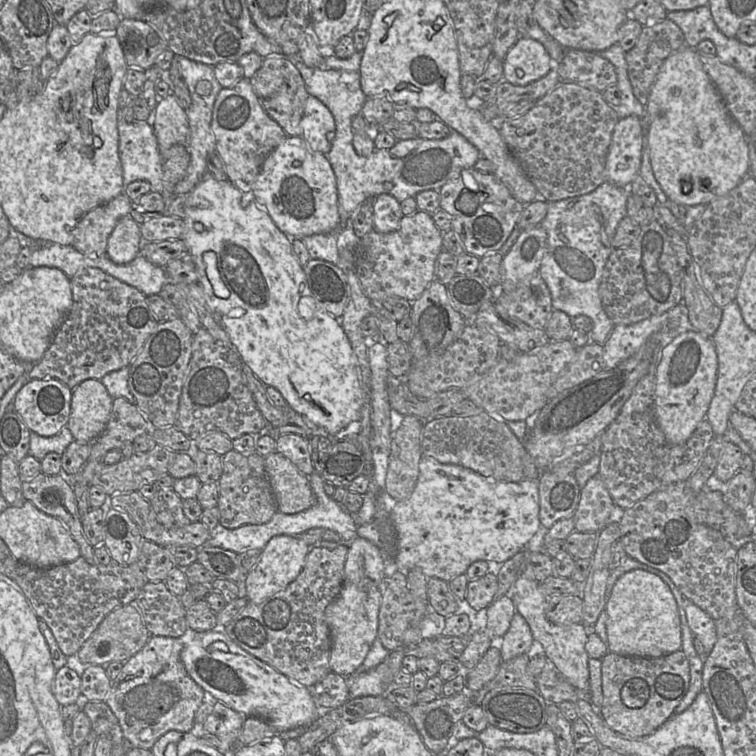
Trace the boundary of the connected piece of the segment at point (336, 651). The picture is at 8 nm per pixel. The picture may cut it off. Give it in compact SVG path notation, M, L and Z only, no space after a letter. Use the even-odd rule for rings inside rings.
M356 537L350 543L344 544L349 546L344 580L339 595L325 609L325 620L331 638L330 671L348 677L355 674L363 663L377 637L378 614L387 561L381 549L364 538Z

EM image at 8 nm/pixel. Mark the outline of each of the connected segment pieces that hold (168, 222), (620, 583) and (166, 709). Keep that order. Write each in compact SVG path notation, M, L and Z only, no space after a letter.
M166 214L149 219L140 225L143 243L181 239L184 229L183 218Z
M634 569L619 577L607 598L606 613L609 652L658 658L681 649L682 631L676 600L668 585L648 570Z
M187 628L187 631L177 638L150 636L144 647L123 663L121 671L111 682L105 702L118 720L122 736L132 747L151 749L166 732L189 732L194 726L195 713L207 693L188 675L180 659L180 653L195 633Z

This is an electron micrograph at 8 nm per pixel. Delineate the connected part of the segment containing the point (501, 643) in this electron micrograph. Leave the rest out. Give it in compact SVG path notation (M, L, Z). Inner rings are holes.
M517 611L513 615L507 632L495 640L500 649L501 662L509 661L528 652L535 652L534 638L529 624Z

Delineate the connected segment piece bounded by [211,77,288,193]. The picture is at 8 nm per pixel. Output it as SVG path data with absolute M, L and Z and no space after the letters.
M242 77L229 88L221 88L212 111L211 129L228 180L242 193L250 193L269 154L288 137L264 110L250 80Z

